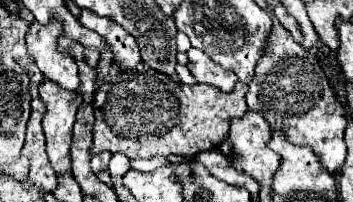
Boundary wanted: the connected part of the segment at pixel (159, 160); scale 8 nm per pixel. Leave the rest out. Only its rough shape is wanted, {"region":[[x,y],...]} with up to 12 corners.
{"region":[[164,157],[134,159],[132,167],[138,171],[154,171],[168,165]]}

